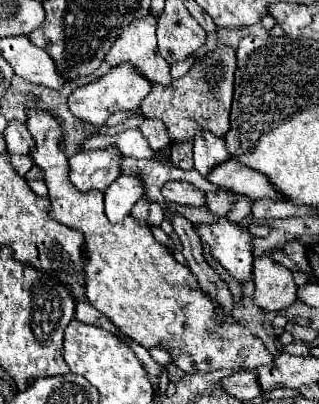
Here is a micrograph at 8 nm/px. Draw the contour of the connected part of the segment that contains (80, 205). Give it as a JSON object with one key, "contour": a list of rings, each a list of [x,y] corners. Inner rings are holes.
{"contour":[[[28,109],[28,129],[34,139],[32,159],[44,171],[44,181],[48,185],[48,197],[52,201],[50,217],[66,227],[78,229],[84,233],[84,279],[86,279],[86,299],[106,315],[124,335],[140,343],[142,347],[164,347],[172,353],[174,363],[184,373],[210,373],[216,369],[256,369],[256,365],[272,365],[270,351],[256,339],[246,327],[234,323],[234,319],[224,321],[218,307],[210,301],[210,297],[198,287],[196,277],[190,273],[186,265],[180,265],[166,245],[158,243],[148,225],[144,221],[136,221],[136,217],[128,215],[124,221],[112,225],[108,217],[104,217],[104,193],[100,191],[78,191],[68,177],[68,157],[62,147],[64,129],[60,119],[50,111]]]}

